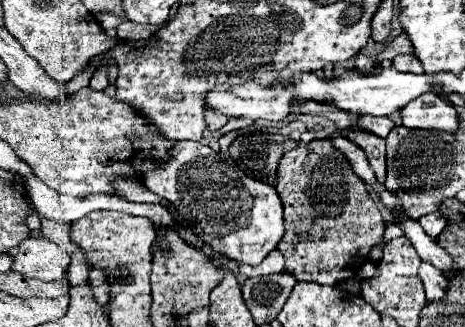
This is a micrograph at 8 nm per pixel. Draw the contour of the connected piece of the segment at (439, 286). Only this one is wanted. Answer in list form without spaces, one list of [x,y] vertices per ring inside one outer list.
[[[422,262],[422,266],[420,266],[420,278],[422,278],[422,282],[424,282],[428,302],[444,300],[446,290],[448,290],[448,278],[446,278],[440,270],[432,268],[432,264]]]

